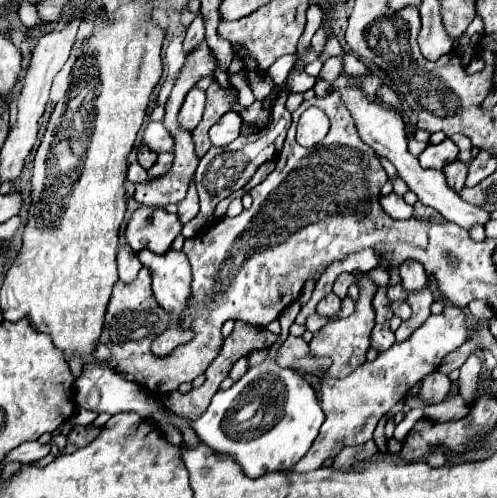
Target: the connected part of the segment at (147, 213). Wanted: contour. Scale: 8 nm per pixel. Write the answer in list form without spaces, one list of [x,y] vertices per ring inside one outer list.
[[[139,206],[125,228],[125,240],[135,252],[147,248],[163,254],[181,234],[181,228],[177,214],[169,214],[165,208]]]

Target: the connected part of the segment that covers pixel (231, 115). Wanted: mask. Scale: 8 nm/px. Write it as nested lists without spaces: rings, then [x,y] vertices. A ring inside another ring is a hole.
[[[227,112],[221,116],[221,120],[211,126],[209,138],[213,146],[227,146],[239,136],[239,126],[241,126],[241,116],[237,112]]]

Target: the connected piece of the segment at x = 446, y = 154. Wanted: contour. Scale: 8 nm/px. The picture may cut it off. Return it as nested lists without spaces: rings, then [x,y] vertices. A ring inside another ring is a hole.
[[[445,138],[441,144],[437,144],[437,146],[429,144],[425,148],[419,154],[419,164],[421,164],[421,168],[443,170],[445,164],[451,164],[457,160],[457,154],[459,154],[459,148],[449,138]]]

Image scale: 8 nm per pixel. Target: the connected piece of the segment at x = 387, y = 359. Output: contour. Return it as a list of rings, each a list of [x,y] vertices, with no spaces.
[[[445,304],[445,310],[439,316],[429,316],[405,342],[397,342],[389,350],[379,352],[373,362],[361,364],[345,378],[323,376],[319,388],[319,406],[325,412],[325,422],[317,440],[313,442],[313,448],[309,448],[309,452],[293,466],[291,472],[313,472],[321,468],[329,456],[335,458],[343,446],[359,446],[371,440],[379,418],[401,402],[413,384],[421,380],[421,376],[437,370],[443,356],[451,350],[457,350],[467,340],[467,334],[469,328],[465,310]]]

